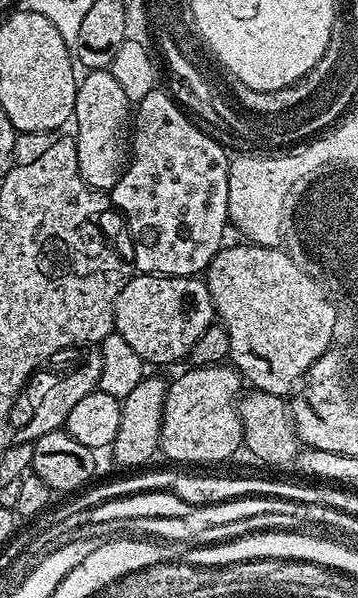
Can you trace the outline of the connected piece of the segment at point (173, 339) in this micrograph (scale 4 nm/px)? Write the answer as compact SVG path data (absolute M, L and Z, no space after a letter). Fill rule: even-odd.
M137 273L135 276L128 279L127 284L122 288L122 292L116 301L114 308L114 316L116 317L116 325L114 327L115 333L122 336L122 340L126 340L126 344L130 344L130 348L134 348L134 352L138 352L138 356L146 364L152 362L156 366L168 366L171 362L176 362L179 358L187 359L191 355L194 344L198 340L198 336L202 336L202 332L206 332L209 326L214 322L214 307L212 304L212 297L208 291L208 283L203 277L193 276L190 278L165 278L159 274L141 274Z

